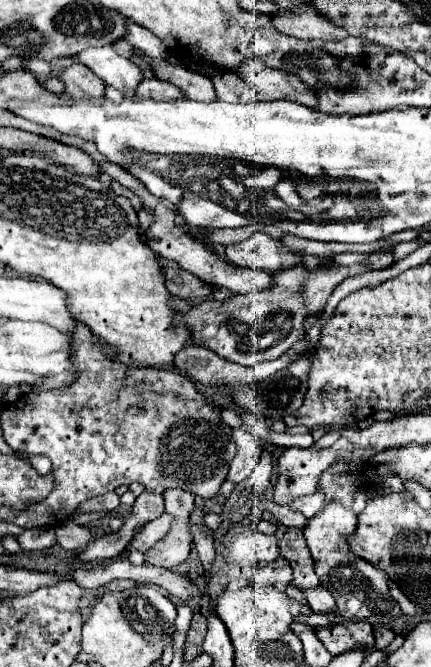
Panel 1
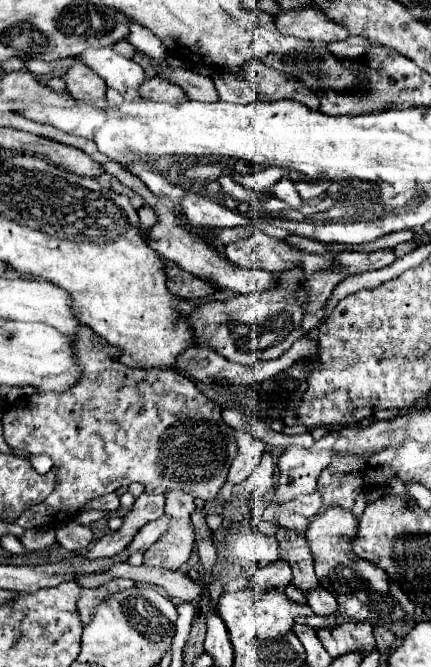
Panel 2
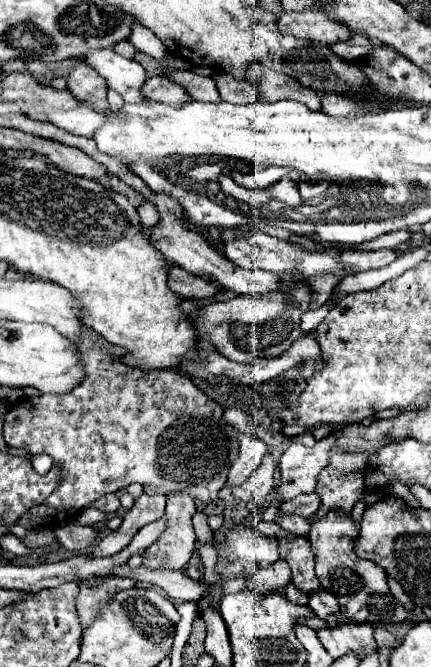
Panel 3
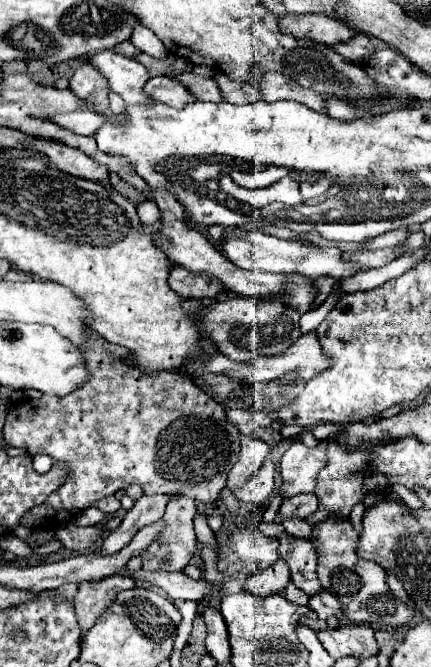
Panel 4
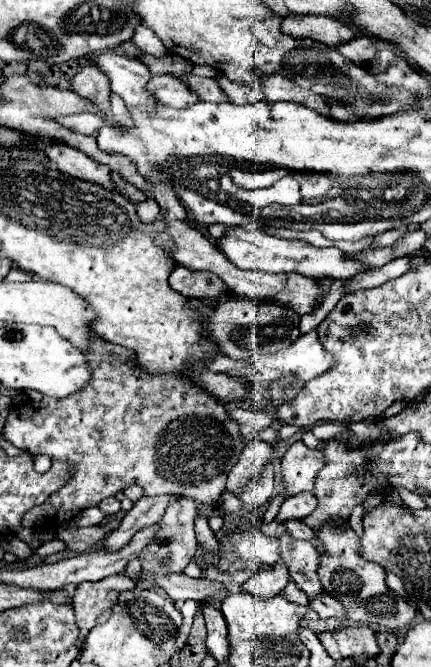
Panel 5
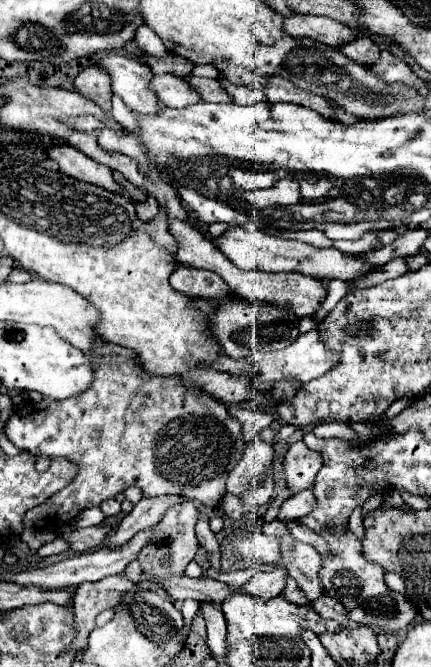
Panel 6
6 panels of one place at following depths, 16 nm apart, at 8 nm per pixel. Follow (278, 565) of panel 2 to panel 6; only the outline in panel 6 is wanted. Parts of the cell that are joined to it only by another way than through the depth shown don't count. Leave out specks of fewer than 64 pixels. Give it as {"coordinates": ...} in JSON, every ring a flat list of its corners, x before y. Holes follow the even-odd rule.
{"coordinates":[[278,568,274,572,262,572,262,574,254,576,248,584,244,584,240,588,240,592,252,594,254,598,260,598,260,600,270,600,282,592,284,578,286,578,284,568]]}

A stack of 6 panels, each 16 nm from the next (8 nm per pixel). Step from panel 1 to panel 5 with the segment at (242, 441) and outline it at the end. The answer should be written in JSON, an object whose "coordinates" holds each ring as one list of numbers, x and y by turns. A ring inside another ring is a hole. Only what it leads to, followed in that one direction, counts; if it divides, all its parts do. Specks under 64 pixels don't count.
{"coordinates":[[246,440,238,464,228,474,226,488,232,494,244,492,248,482,252,482,260,476,260,472,270,462,270,458,272,458,272,446,270,444,266,444,262,440]]}

